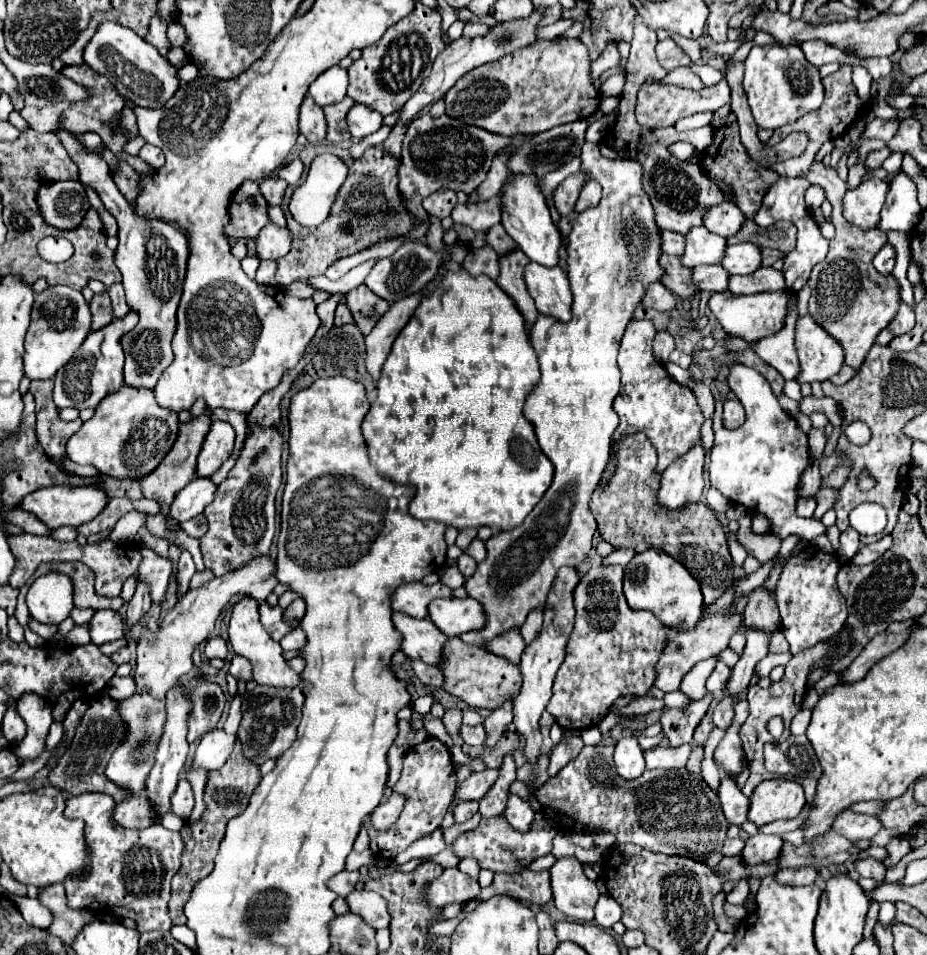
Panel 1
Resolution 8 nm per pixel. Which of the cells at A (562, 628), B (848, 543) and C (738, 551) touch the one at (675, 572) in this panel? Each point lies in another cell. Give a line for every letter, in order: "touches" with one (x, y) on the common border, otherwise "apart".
A: apart
B: apart
C: apart

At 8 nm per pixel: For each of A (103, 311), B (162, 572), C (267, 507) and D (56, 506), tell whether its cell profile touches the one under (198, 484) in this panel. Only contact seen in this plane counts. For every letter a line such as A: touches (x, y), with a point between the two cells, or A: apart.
A: apart
B: apart
C: touches (212, 500)
D: apart

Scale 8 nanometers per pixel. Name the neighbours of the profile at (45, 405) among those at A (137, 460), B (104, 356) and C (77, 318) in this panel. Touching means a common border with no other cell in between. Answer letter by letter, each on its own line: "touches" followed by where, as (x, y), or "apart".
A: touches (76, 462)
B: touches (52, 395)
C: touches (42, 379)

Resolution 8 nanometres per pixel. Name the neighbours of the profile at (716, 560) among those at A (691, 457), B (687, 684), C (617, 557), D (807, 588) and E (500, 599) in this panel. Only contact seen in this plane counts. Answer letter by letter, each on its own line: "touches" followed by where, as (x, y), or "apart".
A: touches (666, 506)
B: apart
C: touches (626, 549)
D: apart
E: touches (589, 505)

